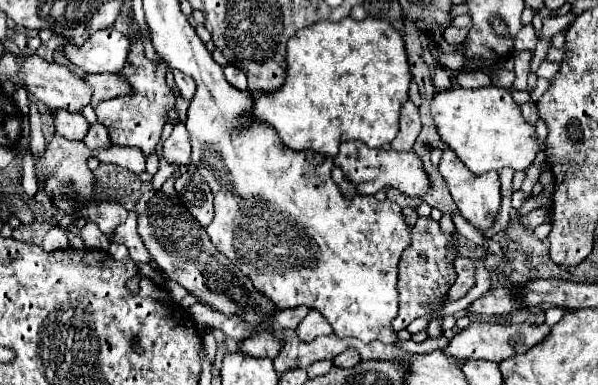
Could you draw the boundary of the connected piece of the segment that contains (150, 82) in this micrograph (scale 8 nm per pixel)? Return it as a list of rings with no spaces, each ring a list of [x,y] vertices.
[[[133,17],[129,19],[129,27],[135,33],[135,39],[131,39],[131,51],[127,57],[125,67],[119,71],[119,77],[123,77],[129,85],[133,95],[121,95],[121,97],[113,97],[109,101],[101,101],[95,107],[97,119],[107,127],[111,141],[117,145],[129,145],[129,147],[139,147],[145,155],[149,155],[161,137],[163,125],[169,119],[169,109],[173,109],[175,105],[175,95],[171,91],[171,87],[165,81],[165,73],[169,69],[167,61],[149,61],[145,57],[145,49],[143,49],[143,41],[145,35],[141,33],[139,25],[133,21]]]

